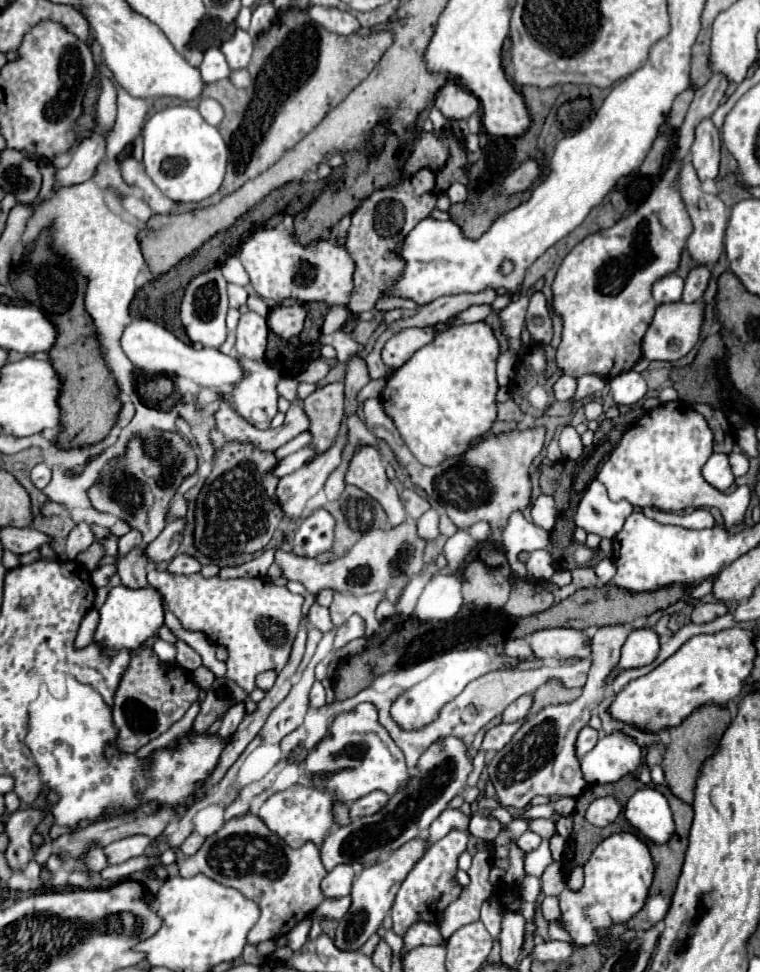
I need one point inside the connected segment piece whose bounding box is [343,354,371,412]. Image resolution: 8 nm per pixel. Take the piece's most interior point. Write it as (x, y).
(356, 377)

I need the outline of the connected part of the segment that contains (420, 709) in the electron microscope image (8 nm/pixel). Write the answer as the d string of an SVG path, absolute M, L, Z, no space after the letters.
M465 648L465 650L451 650L445 652L443 656L445 660L441 662L441 666L423 682L419 682L417 686L409 688L403 696L399 696L393 706L391 706L391 716L393 720L405 728L405 730L415 730L415 728L423 728L425 724L429 724L431 720L437 718L439 710L443 708L443 704L447 704L449 700L453 700L455 696L459 696L463 692L463 688L477 680L479 676L493 672L493 670L509 670L521 664L521 660L515 660L513 656L507 654L489 654L487 650L481 648Z

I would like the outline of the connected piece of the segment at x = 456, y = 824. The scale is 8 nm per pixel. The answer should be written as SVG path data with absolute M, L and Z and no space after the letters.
M447 808L431 826L429 826L429 844L437 842L439 838L447 836L451 830L469 830L469 822L471 822L471 816L465 816L461 810L453 810L453 808Z

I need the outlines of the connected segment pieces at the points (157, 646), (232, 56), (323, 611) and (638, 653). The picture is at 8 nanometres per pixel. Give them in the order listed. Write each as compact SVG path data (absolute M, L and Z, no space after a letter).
M157 638L157 640L155 640L155 644L153 644L153 650L155 650L155 654L159 656L159 660L161 660L161 662L175 664L175 654L177 654L177 650L175 650L175 646L173 646L173 644L167 644L165 640Z
M237 28L235 34L221 46L221 52L225 54L231 70L247 68L247 64L251 60L251 50L253 50L253 38L249 36L249 32L245 32L241 28Z
M317 602L309 610L309 622L311 622L311 626L319 628L321 632L329 632L333 628L333 622L331 622L331 616L329 616L329 608L325 608L325 606L317 604Z
M651 628L631 630L623 648L621 648L621 662L619 668L639 668L651 664L659 652L659 638Z

